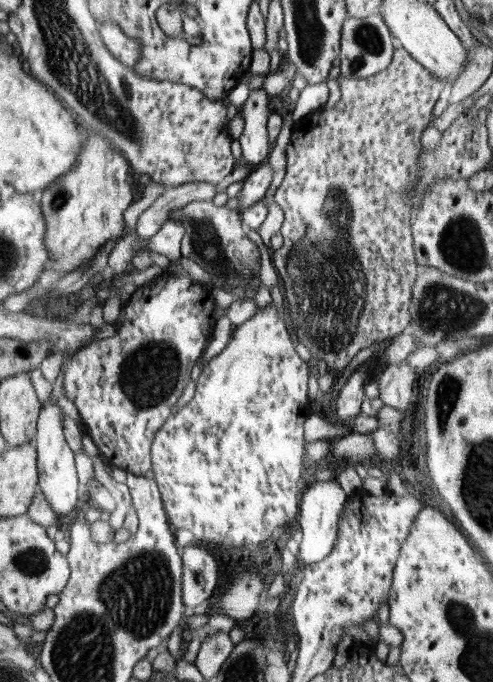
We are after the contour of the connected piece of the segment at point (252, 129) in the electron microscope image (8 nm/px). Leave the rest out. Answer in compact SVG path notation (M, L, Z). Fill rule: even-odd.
M259 84L250 88L249 97L242 107L244 130L239 136L242 149L242 164L256 168L267 162L272 146L268 142L268 128L266 123L272 114L268 104L268 93L264 86Z

